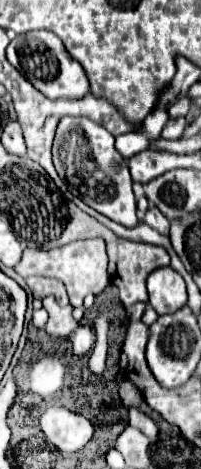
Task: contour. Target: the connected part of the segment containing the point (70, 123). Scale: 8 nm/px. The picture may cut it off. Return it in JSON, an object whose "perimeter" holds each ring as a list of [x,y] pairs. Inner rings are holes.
{"perimeter":[[[61,117],[53,139],[53,165],[69,191],[83,203],[125,227],[139,223],[127,161],[115,149],[115,137],[103,125],[89,117]]]}

